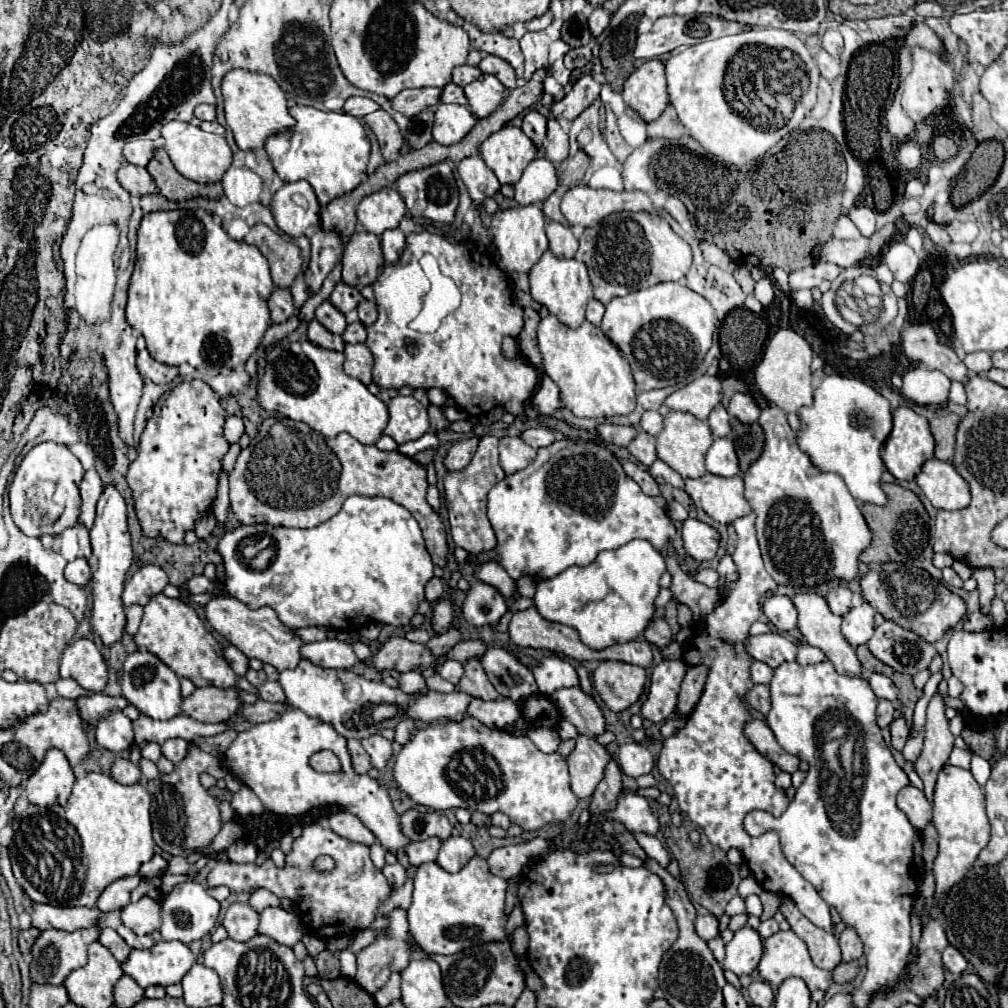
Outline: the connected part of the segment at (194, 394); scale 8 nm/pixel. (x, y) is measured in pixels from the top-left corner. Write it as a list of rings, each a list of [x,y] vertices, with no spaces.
[[[201,379],[179,383],[153,407],[153,415],[141,435],[137,459],[129,465],[125,477],[133,491],[137,517],[147,537],[163,537],[171,543],[183,543],[185,531],[193,529],[201,513],[211,507],[217,489],[217,475],[221,471],[221,459],[229,449],[229,443],[223,437],[225,417],[227,413],[219,405],[217,393]]]

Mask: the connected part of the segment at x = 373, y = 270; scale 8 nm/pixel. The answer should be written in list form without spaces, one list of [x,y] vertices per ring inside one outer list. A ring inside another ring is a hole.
[[[369,231],[355,233],[343,251],[343,283],[351,287],[371,285],[383,271],[381,239]]]

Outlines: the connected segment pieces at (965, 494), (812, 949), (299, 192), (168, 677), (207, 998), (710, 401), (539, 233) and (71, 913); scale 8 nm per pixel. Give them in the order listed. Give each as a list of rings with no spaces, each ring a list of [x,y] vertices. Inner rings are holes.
[[[929,459],[923,463],[915,481],[935,509],[959,511],[971,501],[967,481],[955,471],[951,463]]]
[[[781,899],[779,911],[789,921],[791,931],[807,943],[811,959],[819,969],[833,971],[841,963],[841,947],[833,933],[827,933],[827,931],[815,927],[807,917],[803,917],[799,913],[795,903],[789,899]]]
[[[307,181],[283,183],[271,199],[271,211],[277,227],[291,237],[301,237],[319,225],[319,203]]]
[[[137,649],[135,653],[131,653],[125,659],[121,687],[123,687],[123,697],[147,717],[169,719],[169,717],[177,717],[181,713],[183,697],[179,691],[179,677],[157,655],[145,651],[145,649]]]
[[[195,963],[183,977],[181,985],[185,993],[183,999],[189,1007],[213,1007],[219,1005],[223,999],[219,975],[205,965]]]
[[[701,375],[689,385],[677,389],[665,399],[665,405],[673,411],[687,411],[697,419],[707,419],[709,411],[721,403],[721,379]]]
[[[527,205],[527,207],[513,207],[505,211],[497,211],[491,217],[491,237],[495,247],[499,249],[501,261],[499,267],[503,271],[523,271],[527,273],[541,255],[549,249],[549,241],[545,237],[545,215],[539,205]]]
[[[35,903],[35,909],[31,913],[33,927],[45,931],[45,929],[63,929],[63,931],[75,931],[81,927],[103,923],[105,915],[99,909],[87,909],[87,907],[53,907],[45,903]]]

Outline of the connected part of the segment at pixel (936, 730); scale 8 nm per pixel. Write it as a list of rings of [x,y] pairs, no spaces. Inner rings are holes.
[[[941,693],[933,695],[927,707],[927,723],[925,723],[925,743],[923,751],[915,761],[915,771],[921,777],[925,789],[925,797],[933,799],[933,787],[941,767],[947,765],[949,755],[955,747],[955,737],[949,731],[949,719],[945,717],[945,699]]]

